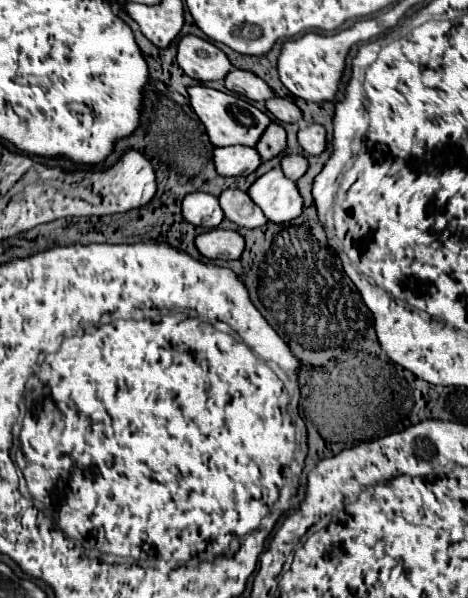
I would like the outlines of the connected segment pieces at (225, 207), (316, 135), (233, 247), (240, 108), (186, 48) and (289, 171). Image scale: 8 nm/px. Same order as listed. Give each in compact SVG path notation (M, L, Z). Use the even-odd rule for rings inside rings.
M224 190L218 196L218 202L224 218L240 228L258 228L268 222L266 216L262 216L262 210L256 204L250 204L250 198L242 190Z
M320 124L302 126L298 130L298 142L306 154L312 154L312 156L322 154L326 148L326 132Z
M210 230L198 234L196 250L208 260L236 260L242 254L242 236L232 230Z
M190 86L188 100L194 114L202 122L210 144L214 146L236 146L236 144L252 146L258 142L258 136L262 136L266 124L270 124L266 112L258 110L250 100L242 100L230 92L220 92L208 86Z
M192 34L180 38L176 62L184 74L202 82L224 80L226 72L232 68L230 60L226 60L226 54L220 48Z
M282 156L280 166L282 166L282 172L284 172L286 178L298 180L306 172L308 162L306 162L304 156Z

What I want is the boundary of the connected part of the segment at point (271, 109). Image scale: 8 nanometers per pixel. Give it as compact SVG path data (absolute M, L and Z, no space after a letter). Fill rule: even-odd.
M272 98L272 100L264 102L264 108L280 124L286 124L286 122L294 122L296 124L296 122L302 120L302 112L290 100Z

